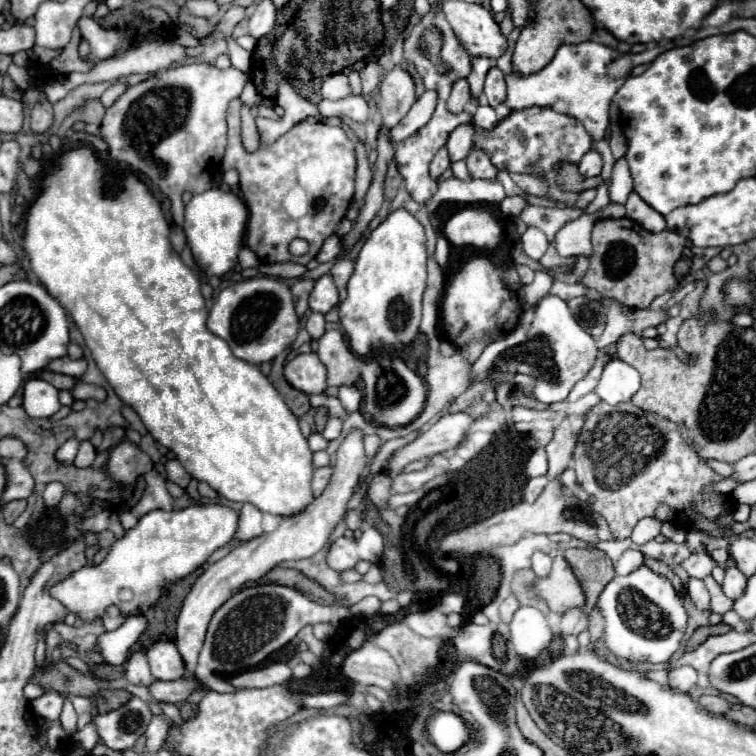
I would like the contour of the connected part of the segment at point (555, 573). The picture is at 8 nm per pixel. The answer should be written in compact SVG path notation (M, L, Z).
M563 556L555 558L553 570L547 578L535 580L533 592L547 602L551 612L557 614L563 614L571 608L581 608L585 604L583 590L579 588L579 582L575 580L575 574Z

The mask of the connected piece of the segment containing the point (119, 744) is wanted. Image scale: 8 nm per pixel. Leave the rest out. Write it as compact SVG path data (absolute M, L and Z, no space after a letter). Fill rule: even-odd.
M133 696L121 708L105 714L97 714L93 724L105 746L113 750L125 750L125 748L133 748L135 740L147 730L151 716L153 714L147 702Z

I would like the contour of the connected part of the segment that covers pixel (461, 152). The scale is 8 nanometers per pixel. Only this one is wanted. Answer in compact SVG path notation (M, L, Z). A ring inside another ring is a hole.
M469 124L455 128L451 132L451 136L449 136L449 142L447 142L451 162L465 160L469 150L471 150L471 146L473 146L473 128Z

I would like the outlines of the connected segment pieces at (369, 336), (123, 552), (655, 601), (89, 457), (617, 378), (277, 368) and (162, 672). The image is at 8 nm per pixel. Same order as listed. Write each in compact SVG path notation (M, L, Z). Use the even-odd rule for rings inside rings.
M393 210L365 240L355 272L347 284L347 298L339 308L341 326L349 336L349 346L357 356L369 356L373 350L395 350L409 344L421 322L421 296L427 280L425 230L407 210Z
M193 504L171 512L153 510L111 546L99 566L83 566L73 572L67 580L51 588L51 596L85 622L101 616L111 604L119 606L127 616L143 614L171 582L185 578L205 564L217 548L227 546L237 532L237 524L239 512L223 504Z
M645 564L627 576L615 576L599 594L597 610L603 616L603 640L607 650L631 664L667 662L681 646L687 612L681 602L681 594L675 590L669 578L655 574Z
M83 440L83 442L81 442L81 448L79 448L79 454L77 454L77 458L75 458L75 464L77 464L79 468L87 468L87 466L93 464L95 456L97 456L97 454L95 454L93 444L91 444L89 440Z
M613 358L595 388L595 394L609 404L629 402L631 396L639 390L639 372L631 368L627 362Z
M277 358L273 362L273 368L271 368L271 374L269 374L269 380L273 382L273 386L277 388L277 392L281 394L281 398L285 400L285 404L289 406L289 410L295 414L295 416L303 416L311 404L309 404L309 396L305 392L299 392L295 388L291 388L291 384L285 380L283 376L283 360Z
M155 642L147 650L147 660L155 680L179 680L183 678L185 664L173 642Z

